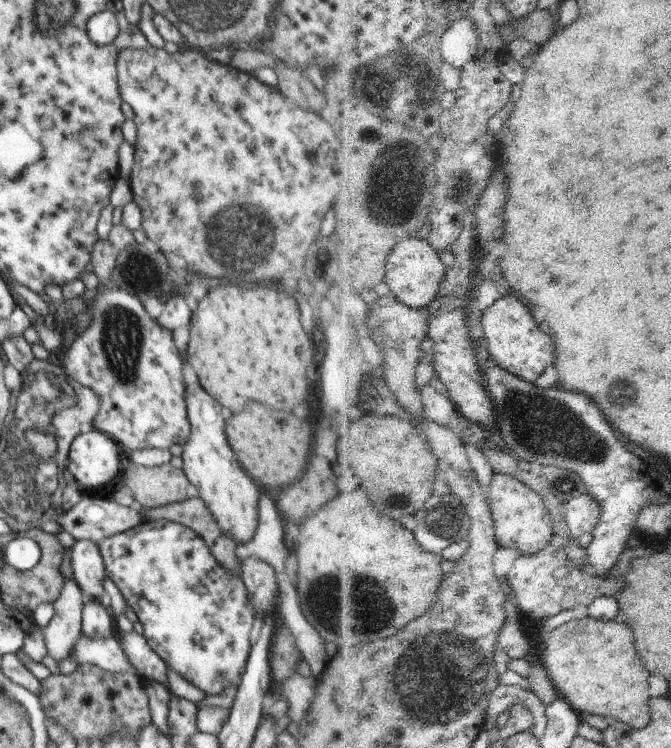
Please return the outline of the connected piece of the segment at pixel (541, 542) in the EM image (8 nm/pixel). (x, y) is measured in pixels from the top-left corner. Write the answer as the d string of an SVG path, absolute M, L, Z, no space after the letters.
M494 474L490 487L485 490L495 521L496 538L504 548L516 548L522 555L534 556L546 550L554 538L555 518L539 492L507 474Z

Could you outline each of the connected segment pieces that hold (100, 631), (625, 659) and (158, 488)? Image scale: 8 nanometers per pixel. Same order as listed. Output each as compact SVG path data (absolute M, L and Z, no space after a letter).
M90 600L84 605L82 634L88 638L110 638L112 635L112 616L107 601Z
M590 616L583 619L573 618L555 629L546 645L545 665L548 676L559 695L564 697L575 711L615 718L631 724L636 730L642 730L651 723L653 698L650 694L651 671L640 654L636 644L635 628L630 623L598 620Z
M171 463L152 468L131 464L123 472L123 478L137 505L143 509L171 506L192 494L190 481L184 471Z

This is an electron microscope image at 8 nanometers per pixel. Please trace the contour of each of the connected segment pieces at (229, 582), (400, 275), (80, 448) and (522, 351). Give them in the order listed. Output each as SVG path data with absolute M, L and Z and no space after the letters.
M145 520L141 525L132 528L132 530L106 538L98 545L105 564L105 575L114 582L127 604L134 610L140 624L143 626L144 638L146 638L150 648L164 660L168 668L180 674L184 680L188 680L188 682L200 688L204 694L214 696L233 692L239 684L244 668L246 668L246 660L250 656L250 630L252 630L252 622L254 622L255 617L255 612L250 606L248 592L244 588L242 579L238 578L238 576L232 576L232 574L228 574L224 570L219 560L216 560L216 557L210 552L204 539L198 536L194 529L170 520Z
M418 237L406 239L395 248L388 258L385 287L400 302L412 308L429 309L440 299L449 269L429 239Z
M91 428L72 441L67 469L75 478L75 485L96 490L118 476L119 455L118 445L110 436Z
M516 296L502 297L494 306L490 306L484 314L483 325L484 336L493 358L502 368L528 382L538 382L538 378L555 364L558 358L556 337L547 334L538 326L530 306L526 306L524 301Z

